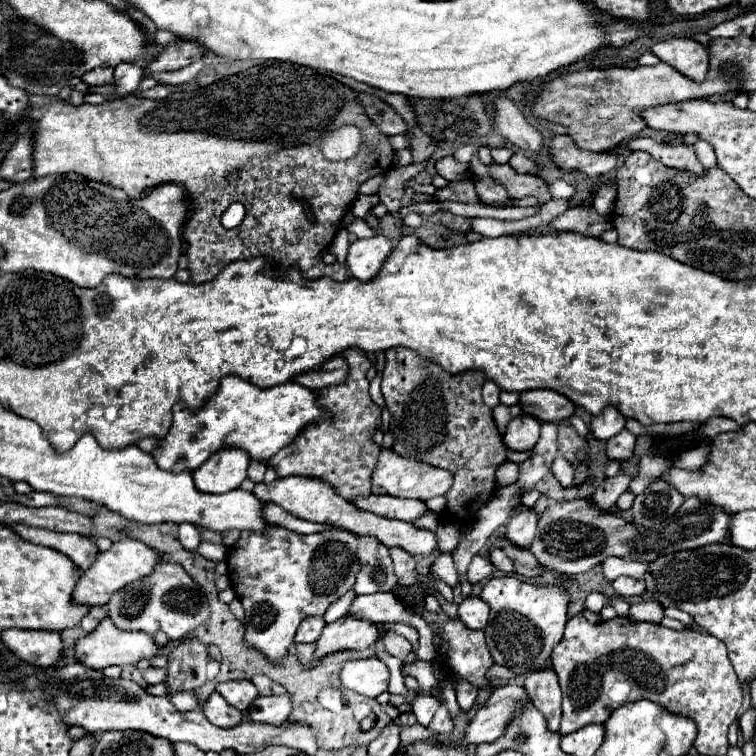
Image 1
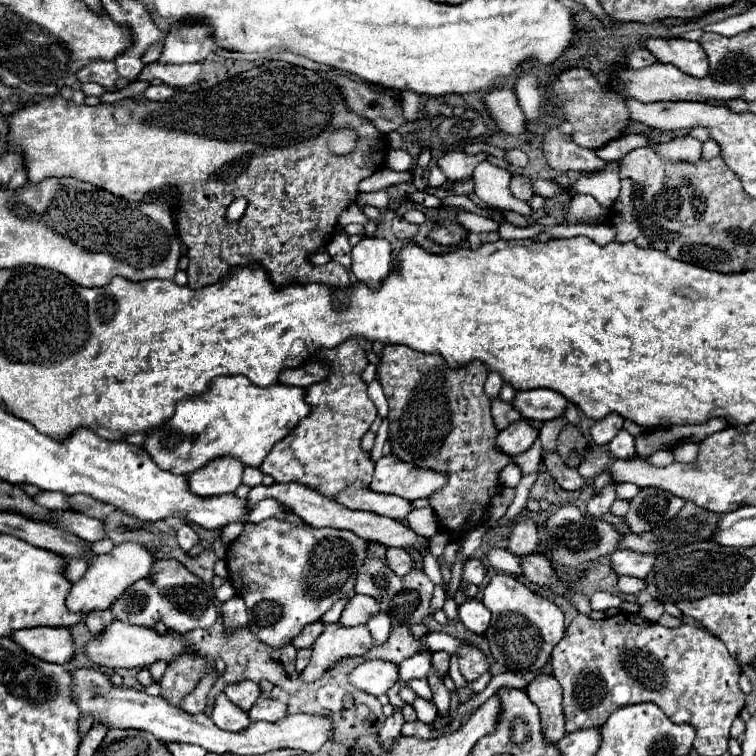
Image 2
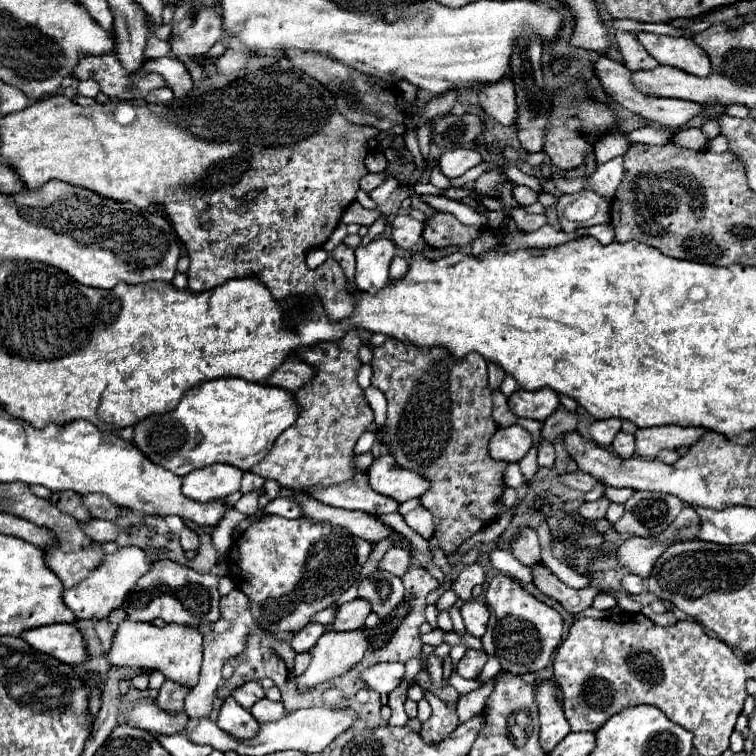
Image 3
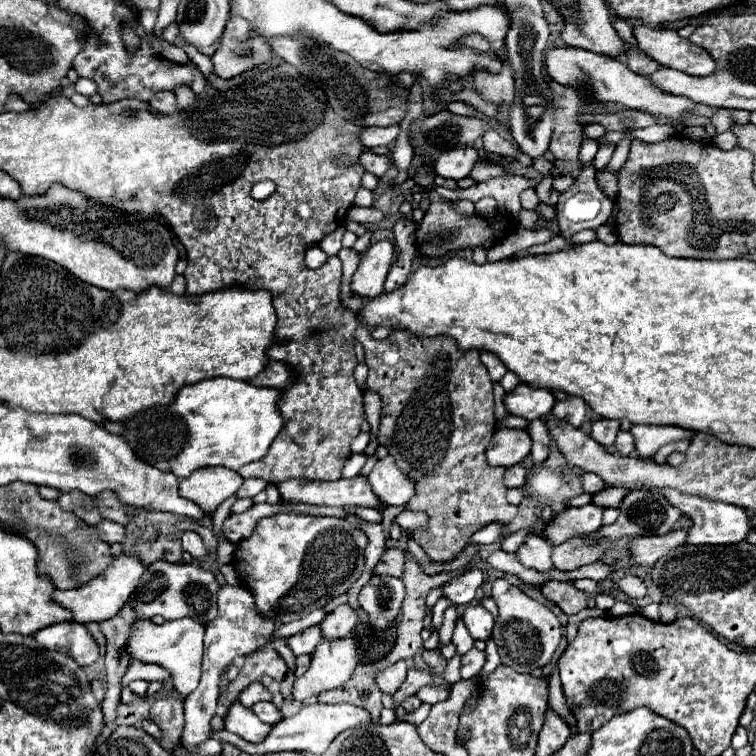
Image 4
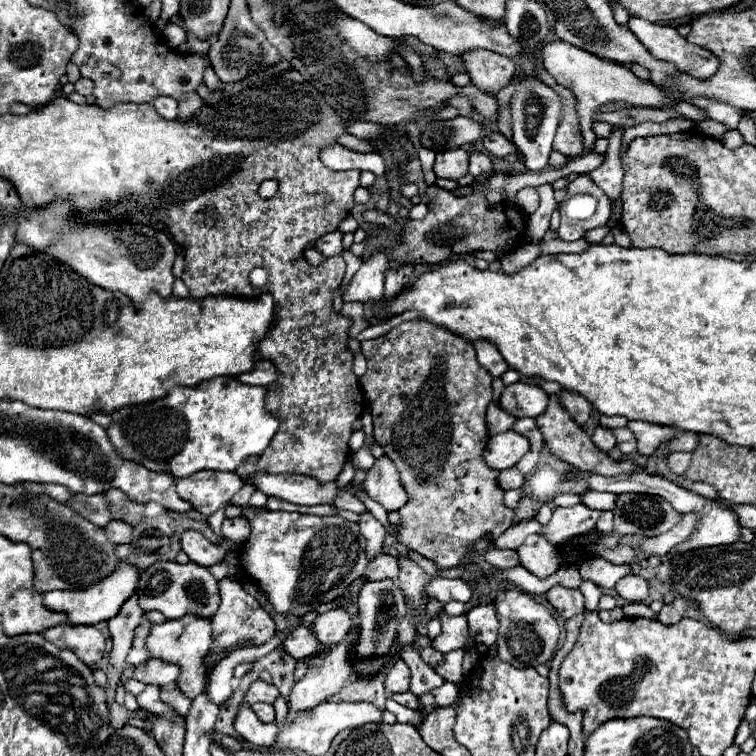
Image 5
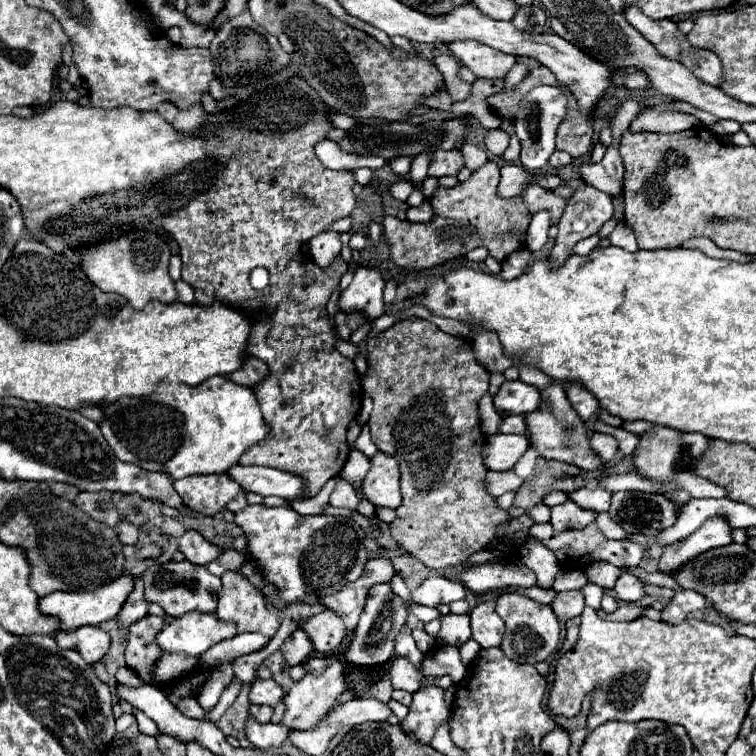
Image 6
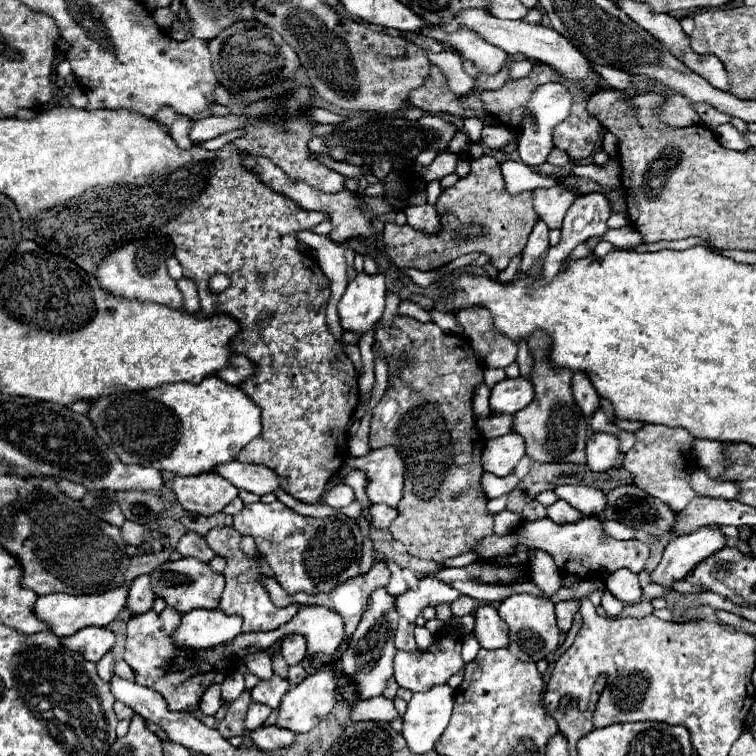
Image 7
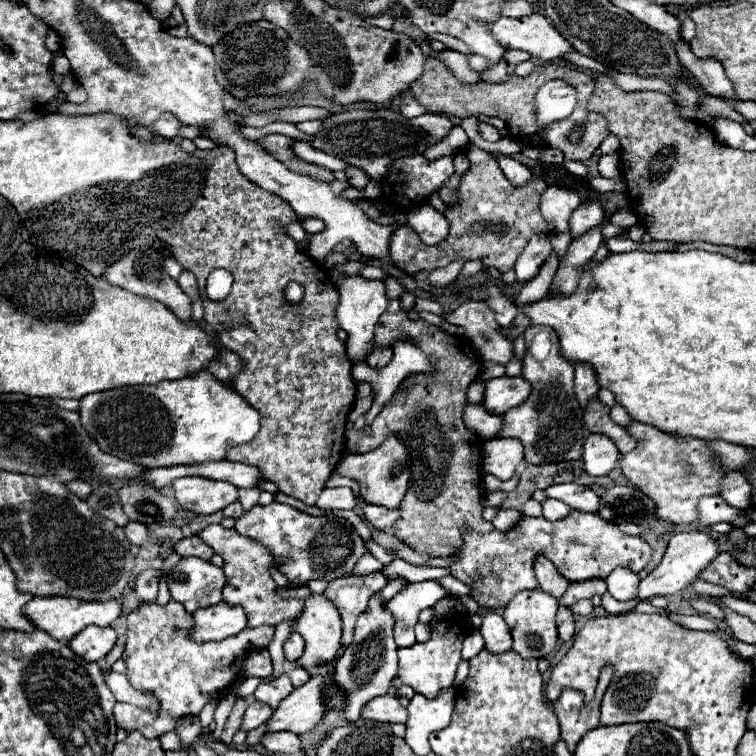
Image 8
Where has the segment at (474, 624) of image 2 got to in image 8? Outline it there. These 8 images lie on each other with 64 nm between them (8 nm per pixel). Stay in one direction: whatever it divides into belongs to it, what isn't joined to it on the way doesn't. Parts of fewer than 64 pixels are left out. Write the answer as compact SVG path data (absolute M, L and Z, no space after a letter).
M488 610L484 616L482 616L482 626L480 626L480 634L484 638L484 644L486 644L486 650L490 652L506 652L512 648L512 636L510 636L510 630L508 630L508 624L504 622L504 618L494 612L494 610Z

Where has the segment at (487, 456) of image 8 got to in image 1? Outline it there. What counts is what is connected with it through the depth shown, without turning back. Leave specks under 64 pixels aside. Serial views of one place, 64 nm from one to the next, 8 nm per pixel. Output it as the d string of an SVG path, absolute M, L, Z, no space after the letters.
M520 414L508 424L506 434L504 434L504 444L510 450L528 452L538 442L538 436L540 436L538 418L532 414Z

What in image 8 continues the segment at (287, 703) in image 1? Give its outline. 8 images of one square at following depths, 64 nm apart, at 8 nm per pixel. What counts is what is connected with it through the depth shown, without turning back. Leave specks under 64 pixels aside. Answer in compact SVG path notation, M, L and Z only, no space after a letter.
M252 702L246 712L244 712L244 722L242 722L242 730L250 732L254 728L258 728L262 722L266 722L272 716L272 708L268 708L268 704L262 702Z

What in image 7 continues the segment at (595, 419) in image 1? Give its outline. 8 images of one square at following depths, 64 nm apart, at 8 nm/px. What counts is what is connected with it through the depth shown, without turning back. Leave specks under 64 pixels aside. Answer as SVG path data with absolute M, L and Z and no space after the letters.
M592 434L588 444L588 468L594 472L606 472L616 464L616 458L620 454L618 440L612 434Z

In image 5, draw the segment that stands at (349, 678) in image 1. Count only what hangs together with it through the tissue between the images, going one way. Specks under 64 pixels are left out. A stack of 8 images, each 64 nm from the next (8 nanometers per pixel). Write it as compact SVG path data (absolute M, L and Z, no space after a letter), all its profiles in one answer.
M398 660L390 668L384 686L386 686L388 692L396 694L396 692L406 692L408 690L408 684L410 684L410 670L406 668L406 662L404 660Z

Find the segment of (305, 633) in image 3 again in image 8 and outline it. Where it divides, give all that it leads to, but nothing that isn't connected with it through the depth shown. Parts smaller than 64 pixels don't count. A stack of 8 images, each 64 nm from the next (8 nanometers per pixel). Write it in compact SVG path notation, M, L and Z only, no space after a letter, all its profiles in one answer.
M292 632L290 638L284 642L284 656L288 662L298 662L302 654L304 654L304 638Z

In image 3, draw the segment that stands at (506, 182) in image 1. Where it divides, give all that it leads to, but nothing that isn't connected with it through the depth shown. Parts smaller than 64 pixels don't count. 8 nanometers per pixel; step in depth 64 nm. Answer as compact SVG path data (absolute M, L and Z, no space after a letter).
M520 184L514 186L512 194L514 194L516 202L522 204L522 206L530 206L530 204L534 204L534 202L536 202L536 196L538 196L538 194L532 192L528 186L520 186Z

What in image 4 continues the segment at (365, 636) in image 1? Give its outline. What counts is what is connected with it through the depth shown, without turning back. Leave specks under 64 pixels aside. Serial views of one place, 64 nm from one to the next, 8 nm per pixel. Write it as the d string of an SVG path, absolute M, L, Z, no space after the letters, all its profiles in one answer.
M352 636L340 640L320 640L312 654L308 672L294 682L294 700L308 702L324 690L342 686L360 662L360 646Z

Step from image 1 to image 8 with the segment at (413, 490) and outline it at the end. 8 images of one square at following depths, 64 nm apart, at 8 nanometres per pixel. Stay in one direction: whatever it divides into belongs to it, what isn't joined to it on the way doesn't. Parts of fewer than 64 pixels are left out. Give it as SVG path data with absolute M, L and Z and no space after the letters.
M388 436L388 440L380 448L372 450L372 452L346 454L342 458L342 462L338 464L336 472L340 476L348 476L348 478L358 480L360 496L364 498L364 502L368 502L368 504L382 504L386 508L398 508L398 504L402 502L402 498L404 498L406 490L408 490L408 478L410 478L406 460L408 458L406 458L404 444L398 438Z

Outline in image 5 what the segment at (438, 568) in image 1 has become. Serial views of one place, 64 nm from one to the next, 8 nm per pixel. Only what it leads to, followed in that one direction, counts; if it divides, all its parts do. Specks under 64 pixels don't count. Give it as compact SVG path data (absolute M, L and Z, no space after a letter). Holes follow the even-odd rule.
M344 250L344 252L342 252L342 258L344 258L344 262L346 262L346 274L344 274L344 280L342 280L342 284L340 284L340 292L344 294L350 278L358 271L363 260L360 257L354 256L350 250ZM340 300L340 314L344 316L350 316L352 318L352 328L350 328L350 336L357 338L357 334L360 334L369 325L369 321L365 316L365 305L360 302L344 302ZM410 320L386 336L361 342L368 370L360 378L364 396L372 402L374 438L394 460L410 500L398 510L402 524L396 536L410 550L434 560L438 568L452 568L462 554L484 534L498 538L514 522L514 510L504 506L504 490L498 486L500 470L486 466L482 452L490 440L486 410L492 402L492 376L478 364L470 342L434 324Z

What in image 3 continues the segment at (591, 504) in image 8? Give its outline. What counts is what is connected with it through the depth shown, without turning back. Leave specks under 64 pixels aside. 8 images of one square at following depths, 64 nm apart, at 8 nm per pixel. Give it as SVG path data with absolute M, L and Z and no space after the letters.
M606 486L604 496L608 496L608 500L612 500L612 502L622 502L624 504L634 492L636 490L632 490L632 488L612 488L612 486Z

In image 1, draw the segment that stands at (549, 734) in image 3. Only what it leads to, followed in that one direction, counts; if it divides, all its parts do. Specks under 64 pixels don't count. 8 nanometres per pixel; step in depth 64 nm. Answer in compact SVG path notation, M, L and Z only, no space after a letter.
M550 668L546 670L536 670L526 676L524 688L528 690L532 704L540 708L544 718L548 720L548 726L552 732L558 732L560 728L560 702L562 702L562 692L556 680L556 672Z

